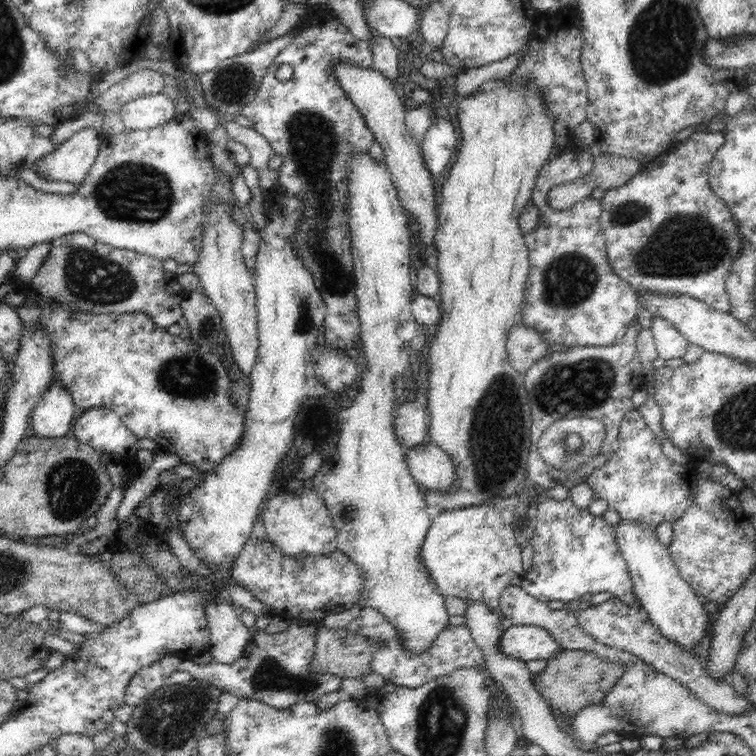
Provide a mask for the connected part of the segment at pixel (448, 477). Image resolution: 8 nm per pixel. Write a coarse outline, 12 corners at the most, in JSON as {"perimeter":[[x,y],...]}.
{"perimeter":[[436,443],[408,447],[421,488],[456,490],[454,459]]}

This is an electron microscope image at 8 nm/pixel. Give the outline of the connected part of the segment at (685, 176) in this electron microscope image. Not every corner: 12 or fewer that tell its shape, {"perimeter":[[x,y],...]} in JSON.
{"perimeter":[[697,129],[600,200],[637,293],[728,311],[742,231]]}

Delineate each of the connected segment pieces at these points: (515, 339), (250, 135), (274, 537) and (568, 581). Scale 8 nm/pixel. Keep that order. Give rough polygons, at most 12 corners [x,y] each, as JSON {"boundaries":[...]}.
{"boundaries":[[[516,325],[508,335],[507,361],[524,374],[548,354],[550,342]],[[228,117],[230,140],[248,148],[251,165],[267,170],[273,149],[254,128],[234,123]],[[314,487],[272,496],[260,519],[284,556],[328,556],[336,527]],[[542,498],[520,584],[542,602],[640,605],[614,525]]]}

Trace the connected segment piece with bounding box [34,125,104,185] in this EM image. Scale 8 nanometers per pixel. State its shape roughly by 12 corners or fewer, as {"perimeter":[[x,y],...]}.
{"perimeter":[[82,129],[34,162],[40,178],[79,185],[103,139]]}

